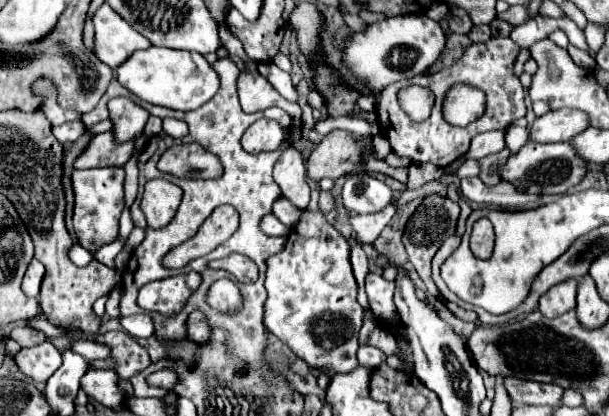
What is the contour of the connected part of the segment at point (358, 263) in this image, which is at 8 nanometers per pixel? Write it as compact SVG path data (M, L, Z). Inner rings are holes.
M359 243L351 247L351 259L349 261L351 261L351 267L353 267L353 275L359 283L359 303L367 309L369 305L367 305L367 295L365 295L365 277L369 273L369 263L367 263L367 255L361 249Z

